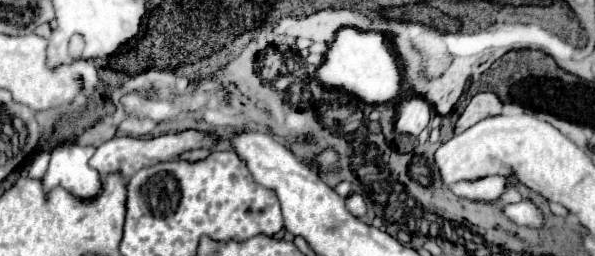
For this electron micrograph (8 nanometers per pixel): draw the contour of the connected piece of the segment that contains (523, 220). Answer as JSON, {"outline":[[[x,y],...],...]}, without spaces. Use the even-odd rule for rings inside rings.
{"outline":[[[526,199],[522,203],[516,203],[516,205],[506,205],[504,215],[510,217],[518,225],[540,227],[544,223],[544,215],[540,213],[540,209],[530,199]]]}

